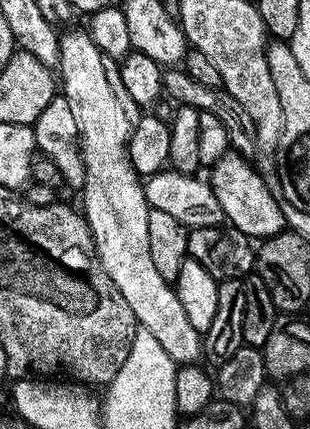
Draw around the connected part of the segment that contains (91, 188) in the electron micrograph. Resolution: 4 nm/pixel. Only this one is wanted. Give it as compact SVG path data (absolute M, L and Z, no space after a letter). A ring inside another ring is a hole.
M71 30L60 40L58 78L62 83L62 96L74 111L87 164L87 180L82 192L86 204L84 214L95 237L97 257L126 297L137 323L148 330L178 364L195 363L196 358L204 354L201 331L194 328L173 285L159 275L151 255L151 206L146 200L141 175L133 166L130 129L126 124L129 111L123 106L122 98L110 88L102 65L104 53L94 44L91 33L79 34Z

